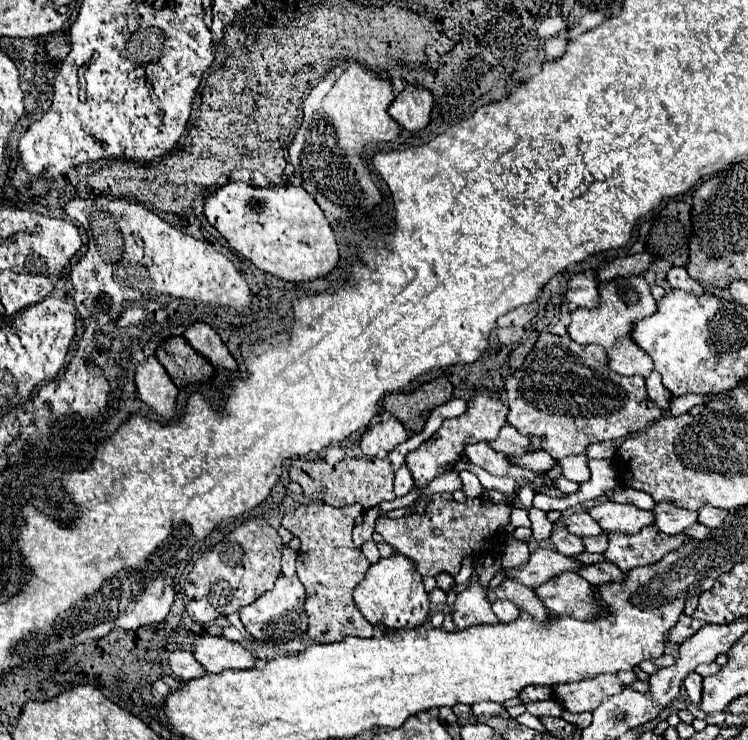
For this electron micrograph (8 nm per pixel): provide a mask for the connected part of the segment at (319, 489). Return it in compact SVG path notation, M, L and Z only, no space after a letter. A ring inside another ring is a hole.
M297 458L291 462L289 468L291 480L295 480L301 488L303 494L313 500L313 502L325 502L331 506L349 506L349 504L361 504L363 510L379 506L385 500L395 500L393 492L393 468L389 464L389 458L343 458L337 464L327 464L325 460L307 460L307 458Z

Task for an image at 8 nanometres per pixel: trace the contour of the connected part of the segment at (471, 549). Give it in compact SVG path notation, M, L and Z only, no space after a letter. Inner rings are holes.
M439 494L433 496L429 508L423 514L411 514L403 518L377 518L375 532L383 536L387 544L391 544L405 558L413 560L415 570L421 576L437 576L447 572L455 576L461 568L461 560L469 554L477 552L493 552L487 540L493 540L501 528L509 524L511 504L495 504L489 498L467 498L463 502L443 500Z

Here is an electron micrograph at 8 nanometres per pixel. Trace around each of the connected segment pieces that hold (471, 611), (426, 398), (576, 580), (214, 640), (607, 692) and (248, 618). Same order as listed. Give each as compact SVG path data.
M473 576L471 586L457 594L451 618L459 630L469 628L469 626L477 626L477 624L499 622L497 616L493 616L493 610L491 610L491 604L489 604L485 592L487 590L483 586L479 586L475 576Z
M435 378L413 392L387 394L383 400L383 408L391 412L409 432L419 432L425 426L429 412L451 398L451 382L447 378Z
M575 572L547 580L539 584L535 592L553 614L573 614L577 620L589 620L591 616L607 612L601 598L595 596L593 586Z
M201 636L195 642L193 656L205 668L205 672L225 672L225 670L247 670L253 668L253 654L219 636Z
M601 674L591 680L571 682L571 684L557 684L553 686L553 698L565 710L573 714L593 712L603 700L623 690L621 680L617 674Z
M279 576L275 582L275 588L259 596L255 602L243 606L239 610L241 624L247 628L247 632L257 640L257 642L289 642L299 638L301 634L307 632L307 614L305 614L305 588L299 582L299 578L287 578Z

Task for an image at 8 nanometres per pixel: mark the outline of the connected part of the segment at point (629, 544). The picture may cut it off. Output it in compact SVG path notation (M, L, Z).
M645 526L641 532L629 536L619 532L609 532L607 538L609 546L603 552L603 556L623 572L629 572L631 568L637 566L655 564L665 554L679 550L681 544L689 540L685 534L667 536L659 532L655 526Z

